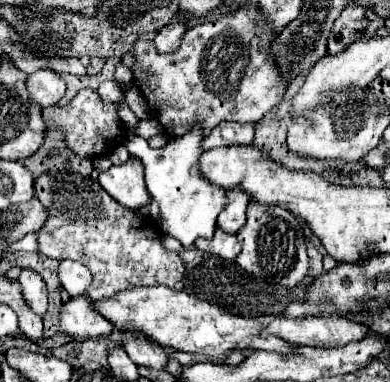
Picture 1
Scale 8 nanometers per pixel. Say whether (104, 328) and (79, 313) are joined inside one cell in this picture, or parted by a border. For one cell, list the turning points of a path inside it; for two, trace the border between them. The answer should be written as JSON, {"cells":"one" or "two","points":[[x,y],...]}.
{"cells":"one","points":[[93,328]]}

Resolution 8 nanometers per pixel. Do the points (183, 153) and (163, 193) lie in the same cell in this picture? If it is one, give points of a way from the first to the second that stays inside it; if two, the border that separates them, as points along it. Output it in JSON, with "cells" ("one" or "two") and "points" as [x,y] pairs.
{"cells":"one","points":[[178,173]]}

